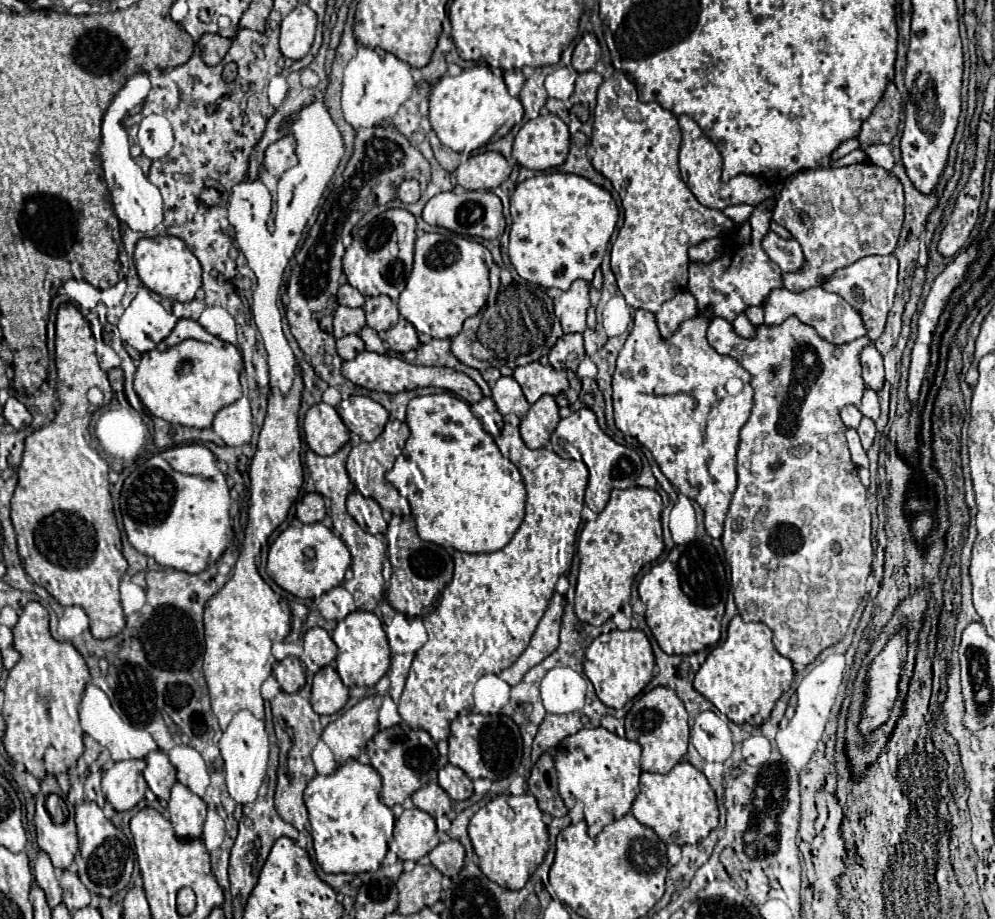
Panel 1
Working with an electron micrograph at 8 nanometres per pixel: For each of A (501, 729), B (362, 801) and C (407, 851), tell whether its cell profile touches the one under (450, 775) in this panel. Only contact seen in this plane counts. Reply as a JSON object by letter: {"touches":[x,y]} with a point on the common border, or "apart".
{"A":{"touches":[460,768]},"B":"apart","C":"apart"}

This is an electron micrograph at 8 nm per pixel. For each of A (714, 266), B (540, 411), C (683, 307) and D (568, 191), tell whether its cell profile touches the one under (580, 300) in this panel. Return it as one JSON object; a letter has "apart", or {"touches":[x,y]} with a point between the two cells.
{"A":"apart","B":"apart","C":"apart","D":{"touches":[576,280]}}

